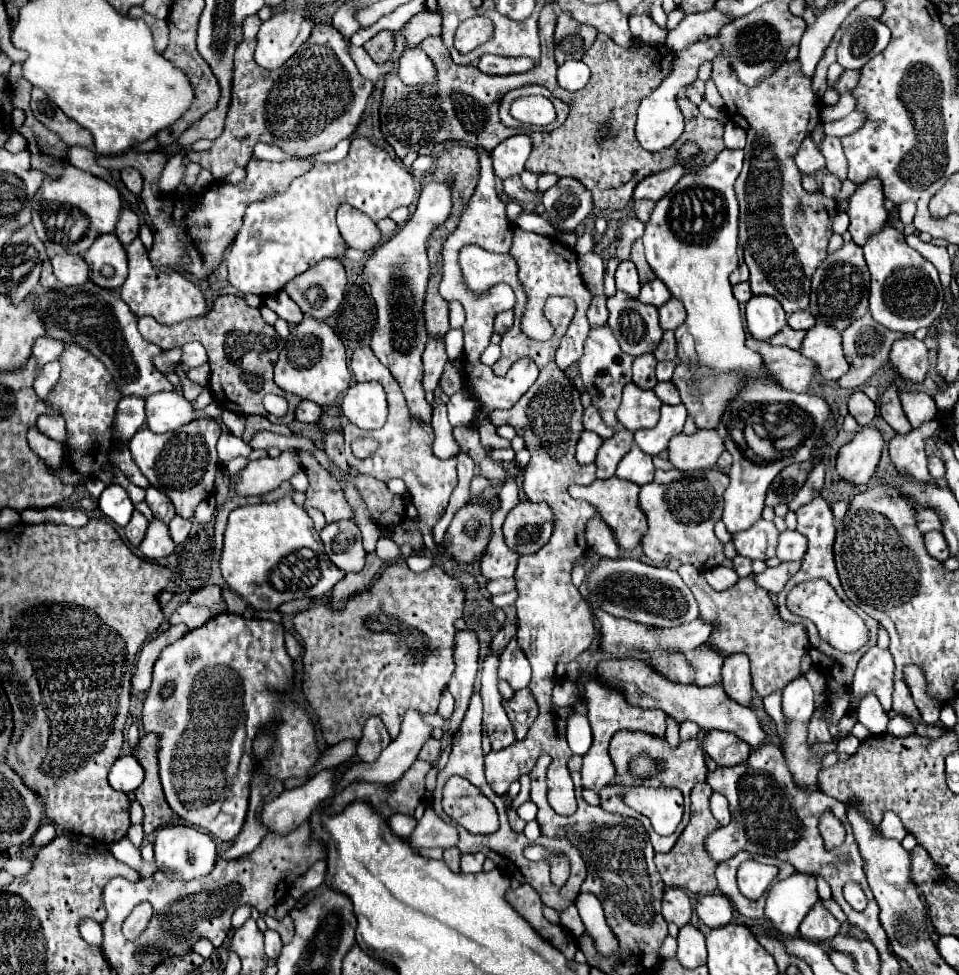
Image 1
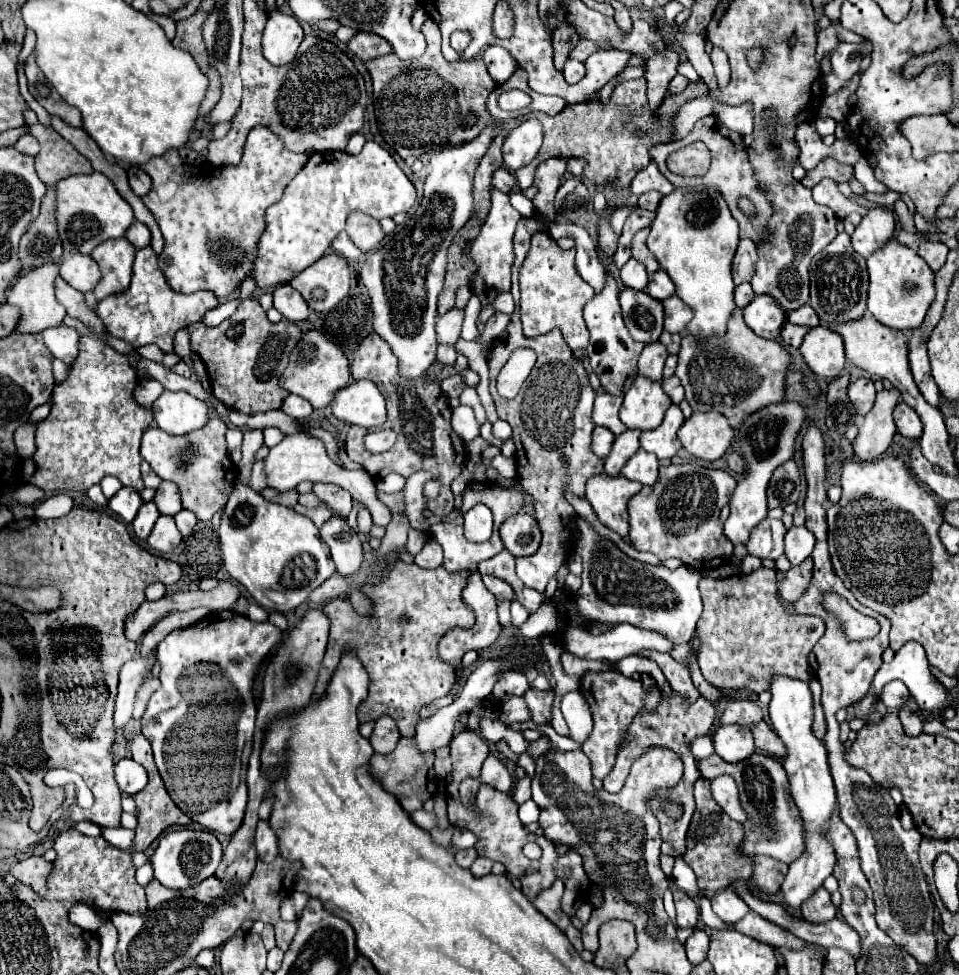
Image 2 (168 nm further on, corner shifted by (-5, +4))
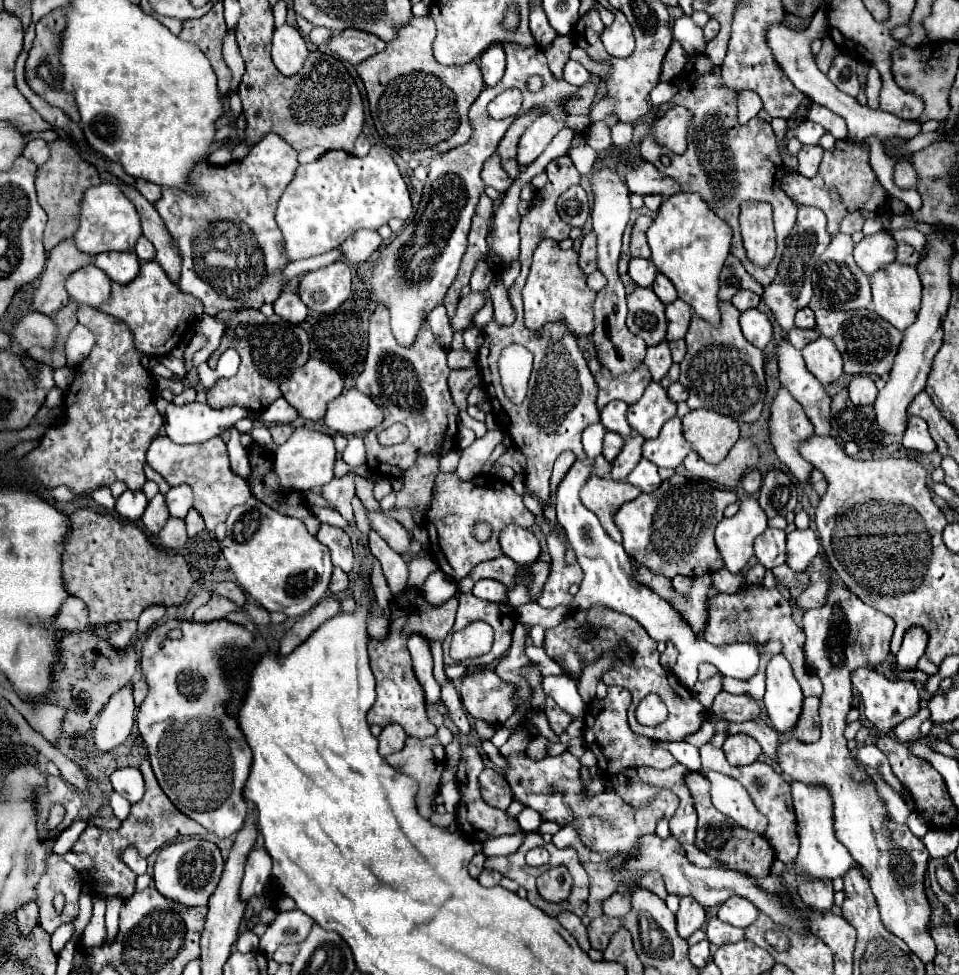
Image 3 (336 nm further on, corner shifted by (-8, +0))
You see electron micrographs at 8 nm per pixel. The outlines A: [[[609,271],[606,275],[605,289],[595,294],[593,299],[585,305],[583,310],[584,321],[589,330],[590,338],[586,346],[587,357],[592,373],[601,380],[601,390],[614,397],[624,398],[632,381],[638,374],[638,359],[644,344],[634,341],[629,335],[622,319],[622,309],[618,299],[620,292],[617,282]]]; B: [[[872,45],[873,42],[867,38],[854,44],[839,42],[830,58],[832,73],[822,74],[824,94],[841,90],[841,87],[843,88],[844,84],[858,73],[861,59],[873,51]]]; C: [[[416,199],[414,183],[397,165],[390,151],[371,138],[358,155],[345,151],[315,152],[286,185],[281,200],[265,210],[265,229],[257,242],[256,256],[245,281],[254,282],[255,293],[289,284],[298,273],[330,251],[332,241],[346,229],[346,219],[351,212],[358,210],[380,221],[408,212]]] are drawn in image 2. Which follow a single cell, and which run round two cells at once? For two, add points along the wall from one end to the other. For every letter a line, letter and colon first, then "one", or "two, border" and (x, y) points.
A: one
B: one
C: one

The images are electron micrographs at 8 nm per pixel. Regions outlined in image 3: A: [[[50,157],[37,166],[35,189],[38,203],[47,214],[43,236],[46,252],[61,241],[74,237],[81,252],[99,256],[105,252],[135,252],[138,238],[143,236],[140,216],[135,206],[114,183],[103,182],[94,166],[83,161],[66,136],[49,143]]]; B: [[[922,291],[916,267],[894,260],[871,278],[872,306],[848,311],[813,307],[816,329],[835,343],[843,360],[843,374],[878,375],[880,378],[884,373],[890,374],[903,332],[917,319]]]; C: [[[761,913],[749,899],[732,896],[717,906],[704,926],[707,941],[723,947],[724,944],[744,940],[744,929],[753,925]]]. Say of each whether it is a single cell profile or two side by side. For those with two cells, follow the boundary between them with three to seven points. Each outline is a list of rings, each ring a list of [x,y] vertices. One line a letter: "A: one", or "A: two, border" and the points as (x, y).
A: two, border (103, 182), (89, 187), (83, 193), (79, 214), (76, 217), (78, 227), (72, 235)
B: two, border (872, 306), (878, 314), (902, 332)
C: two, border (713, 914), (721, 920), (743, 929)

